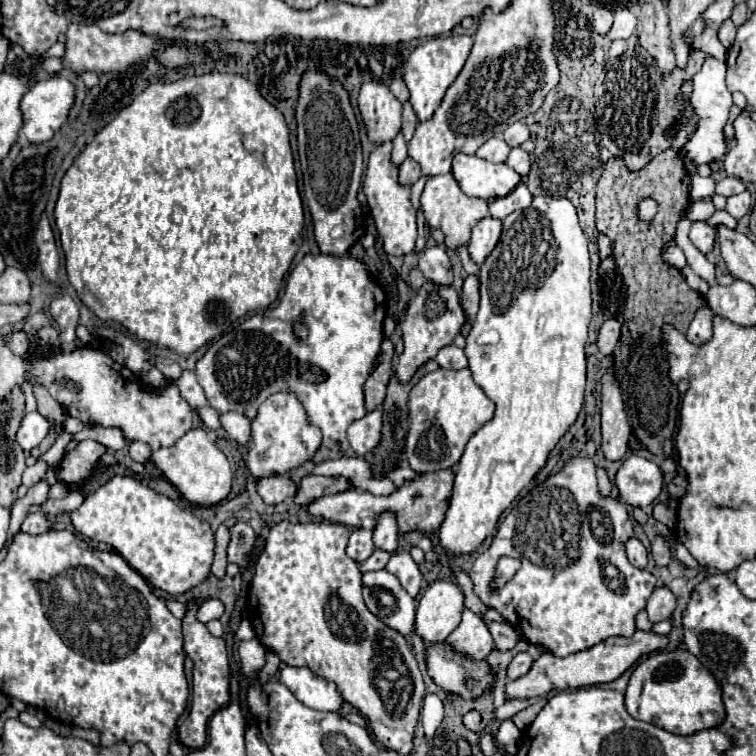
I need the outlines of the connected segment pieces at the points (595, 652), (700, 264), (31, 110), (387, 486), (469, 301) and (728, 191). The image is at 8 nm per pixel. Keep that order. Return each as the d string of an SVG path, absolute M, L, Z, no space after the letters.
M635 631L633 637L609 637L603 643L597 643L591 649L567 655L567 657L557 657L549 651L545 651L531 667L531 671L515 681L507 683L507 697L511 699L529 699L529 697L545 697L551 691L565 691L565 689L579 689L579 687L589 687L589 685L601 685L615 681L621 677L639 657L659 651L667 645L667 637L655 635L651 631Z
M683 215L683 219L679 221L679 227L677 227L677 243L679 247L683 249L685 257L687 257L687 265L703 279L709 283L709 287L715 287L717 285L717 275L715 275L715 265L705 257L705 255L699 255L699 251L695 251L693 243L689 241L687 233L689 233L689 227L691 227L691 221Z
M51 77L45 81L37 81L21 99L23 111L23 135L29 143L49 141L59 127L65 123L71 107L75 105L75 85L65 77Z
M341 457L337 461L323 461L313 467L315 475L329 475L329 477L345 477L353 481L355 487L369 491L373 495L391 495L395 491L395 485L383 477L373 475L371 463L363 457Z
M469 275L465 279L463 291L461 291L461 305L463 305L463 311L467 315L467 321L473 323L475 313L479 309L479 279L477 279L477 275Z
M725 177L723 181L717 183L717 195L725 195L725 197L731 197L731 195L739 195L745 191L745 183L737 177Z

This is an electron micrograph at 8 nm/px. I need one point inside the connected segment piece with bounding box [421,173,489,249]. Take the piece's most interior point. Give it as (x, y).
(445, 206)

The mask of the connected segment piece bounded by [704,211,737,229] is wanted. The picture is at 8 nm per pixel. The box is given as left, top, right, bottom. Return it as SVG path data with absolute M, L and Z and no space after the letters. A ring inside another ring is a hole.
M716 211L713 217L709 217L704 221L712 227L716 227L719 224L723 224L731 229L737 227L737 221L731 215L727 215L727 211Z

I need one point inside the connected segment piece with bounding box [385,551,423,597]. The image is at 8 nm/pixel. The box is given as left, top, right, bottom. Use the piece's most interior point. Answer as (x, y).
(401, 565)

